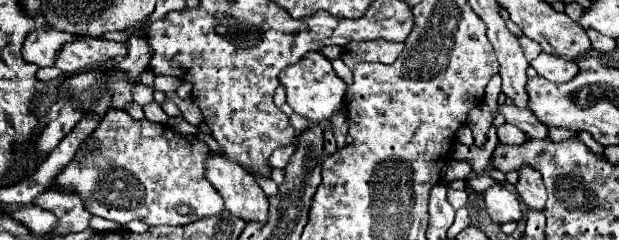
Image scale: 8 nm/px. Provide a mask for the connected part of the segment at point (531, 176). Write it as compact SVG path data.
M529 166L519 168L519 182L515 184L515 190L527 208L533 208L533 210L545 208L547 194L545 194L541 172L537 172L535 168L529 168Z

